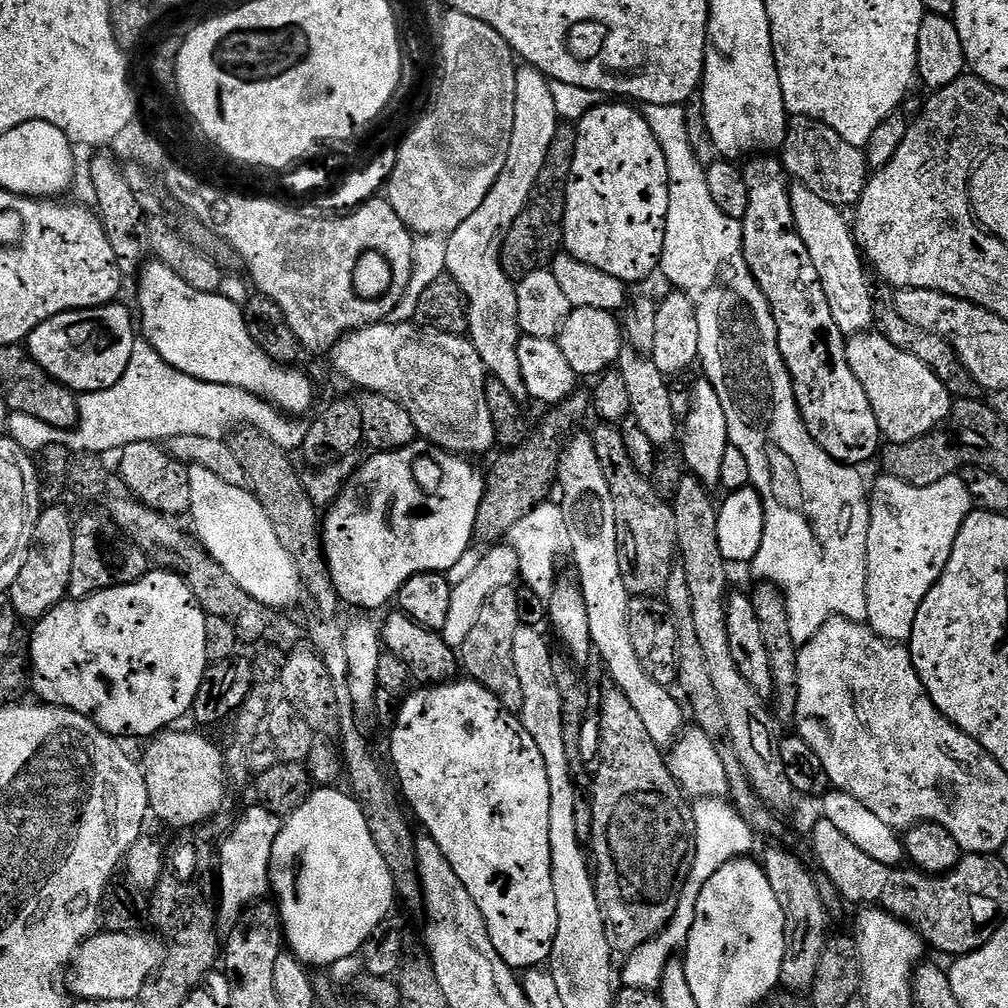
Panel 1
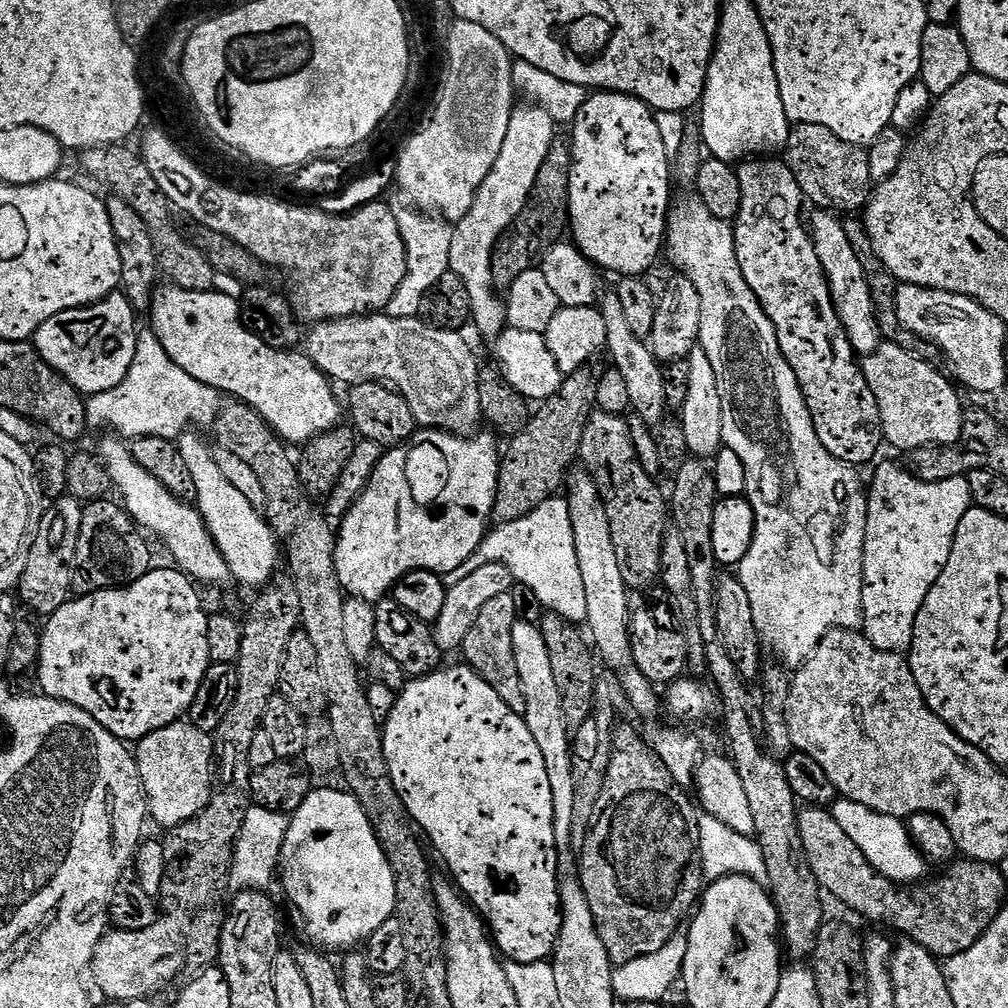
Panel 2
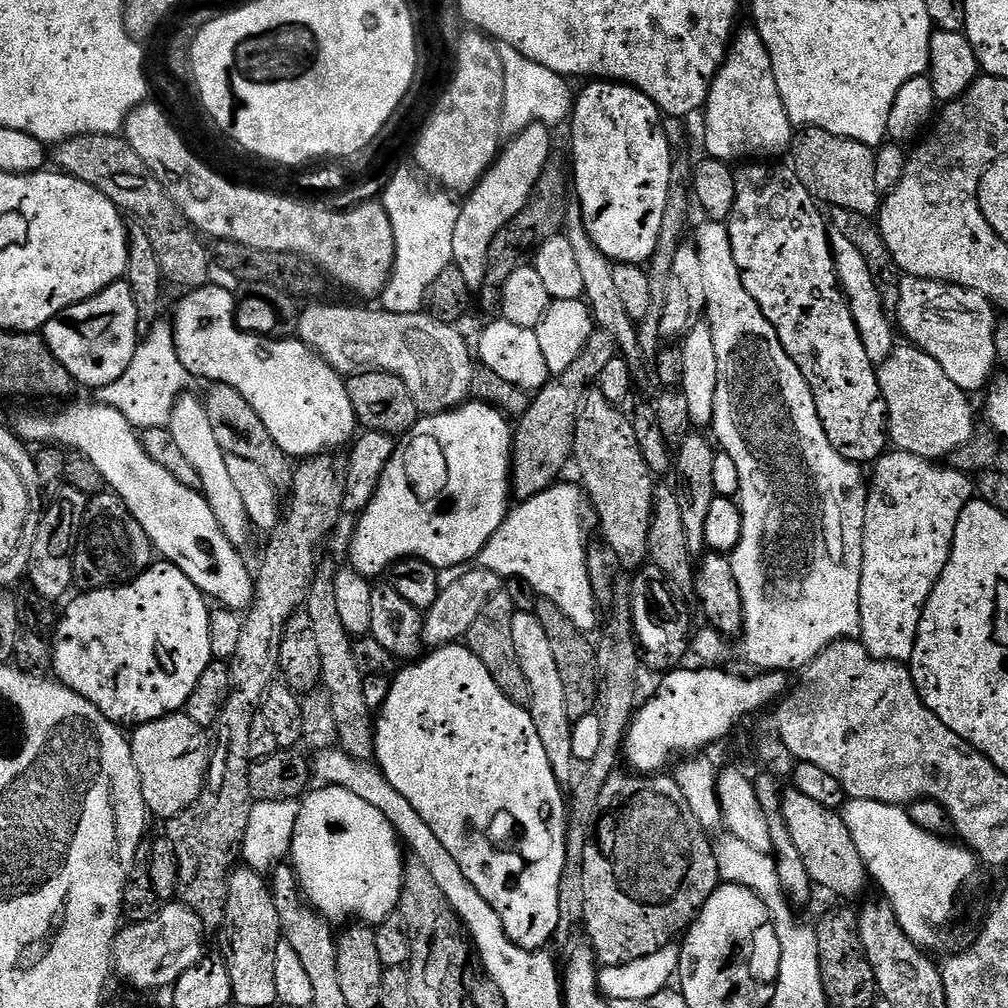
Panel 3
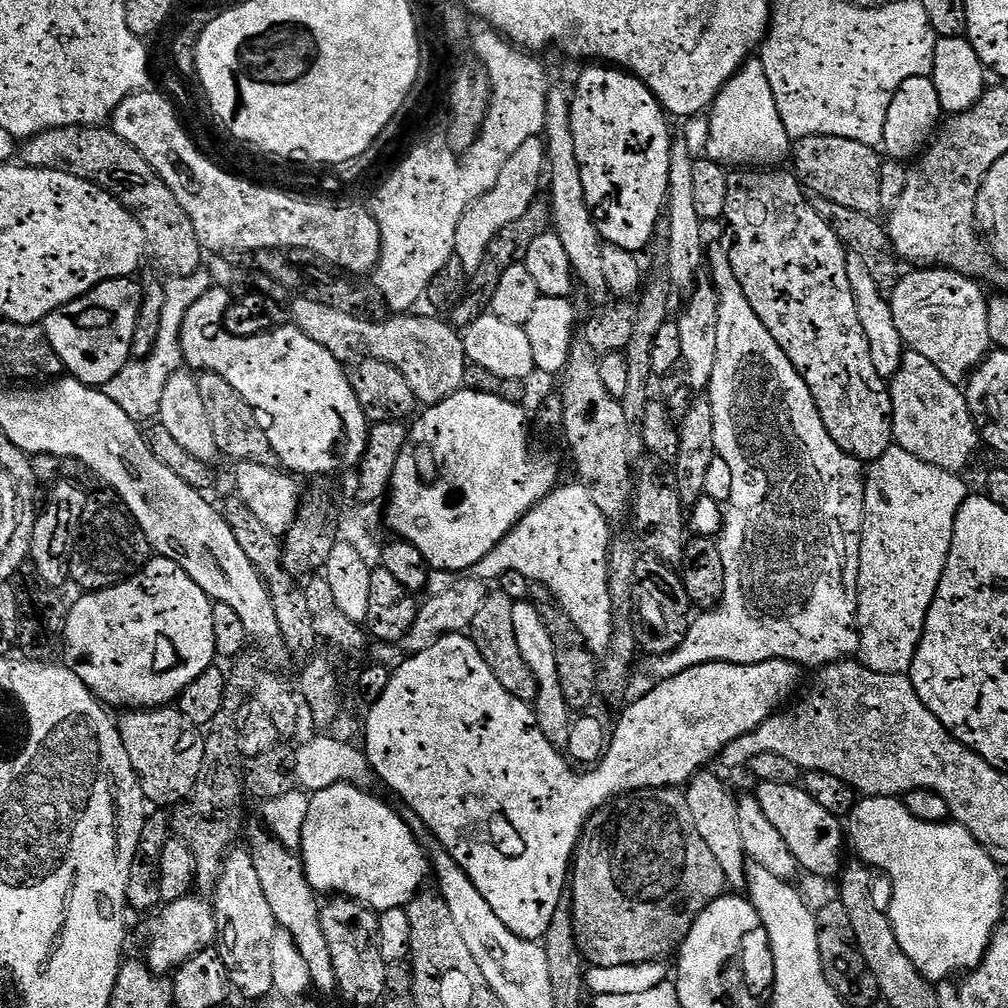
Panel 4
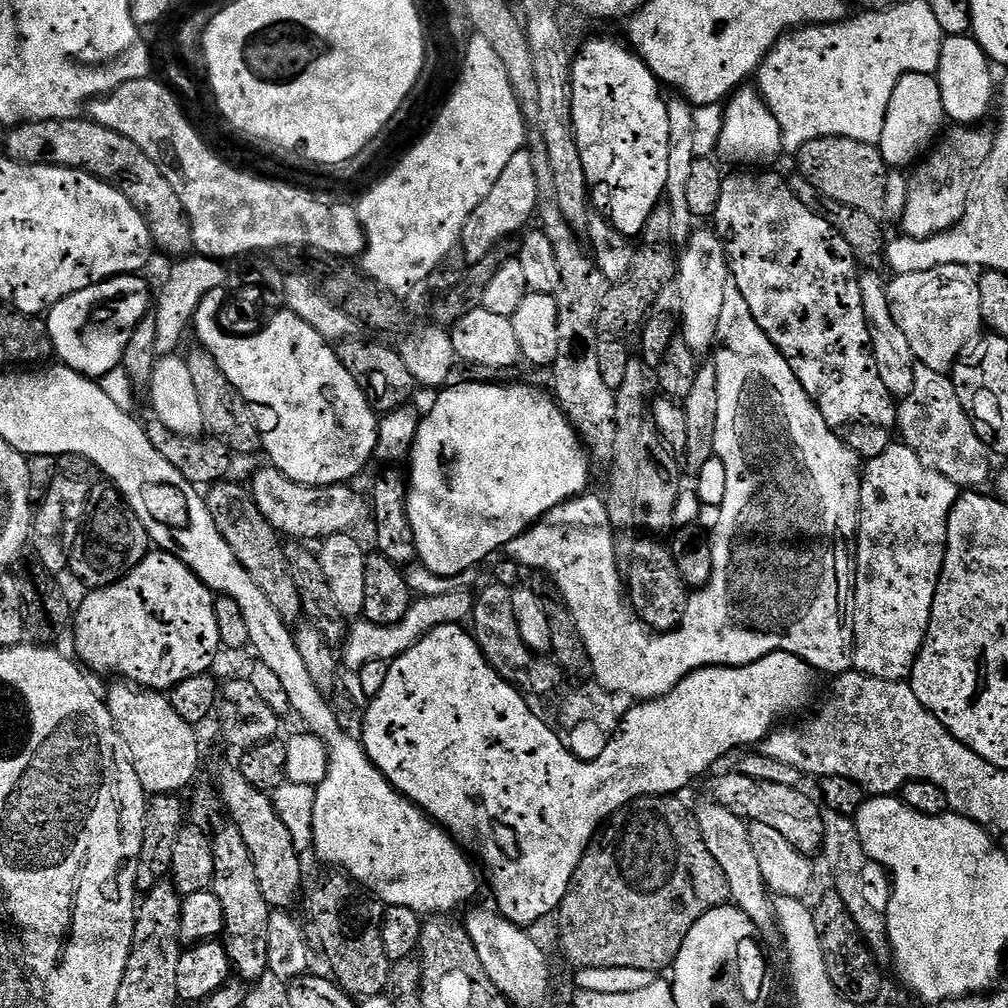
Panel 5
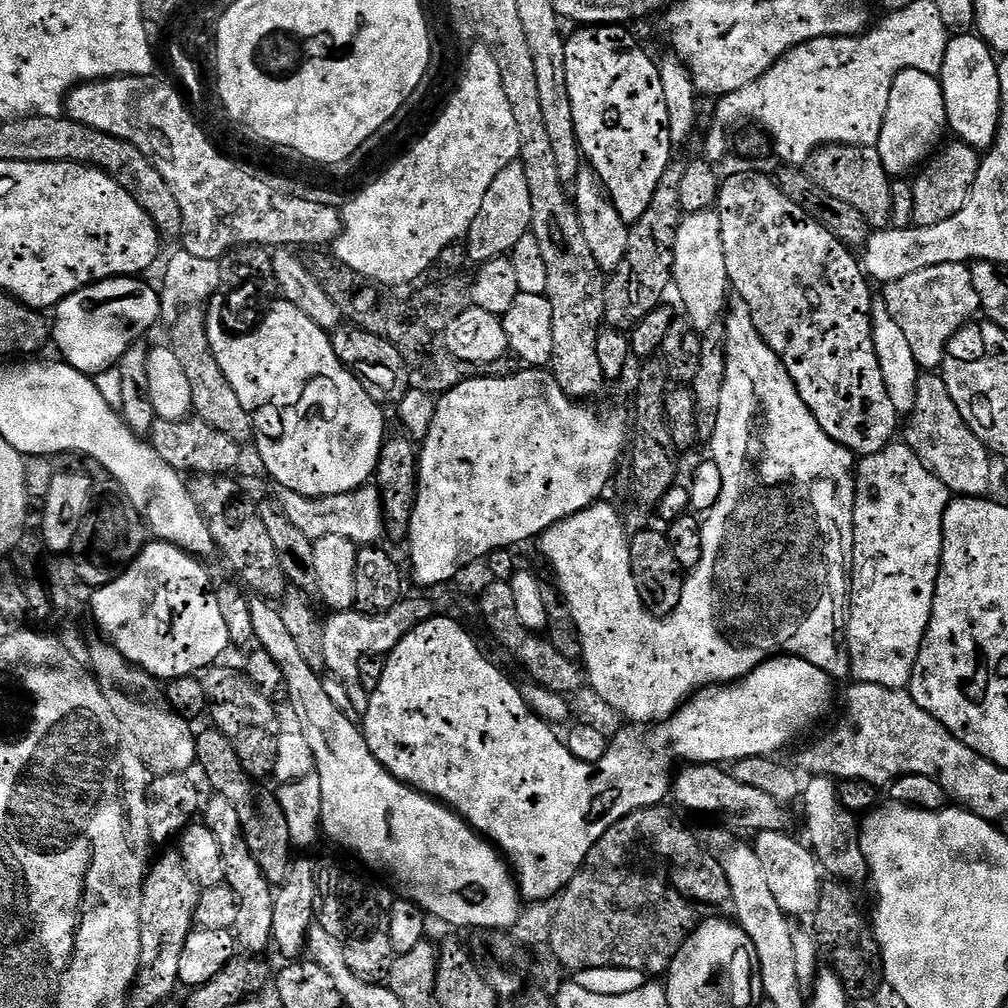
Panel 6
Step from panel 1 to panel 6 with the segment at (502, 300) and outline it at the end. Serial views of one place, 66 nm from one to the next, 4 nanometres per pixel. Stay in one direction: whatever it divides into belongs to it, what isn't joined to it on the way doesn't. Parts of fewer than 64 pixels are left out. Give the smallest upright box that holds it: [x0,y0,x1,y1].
[466,162,531,266]

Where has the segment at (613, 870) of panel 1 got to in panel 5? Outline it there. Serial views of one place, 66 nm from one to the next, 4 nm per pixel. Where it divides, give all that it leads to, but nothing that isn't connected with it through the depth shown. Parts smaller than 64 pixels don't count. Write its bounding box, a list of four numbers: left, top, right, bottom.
[558,796,730,974]

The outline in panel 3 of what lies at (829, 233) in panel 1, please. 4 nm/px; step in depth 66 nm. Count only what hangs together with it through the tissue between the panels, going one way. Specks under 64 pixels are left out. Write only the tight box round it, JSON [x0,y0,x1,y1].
[830,231,898,365]

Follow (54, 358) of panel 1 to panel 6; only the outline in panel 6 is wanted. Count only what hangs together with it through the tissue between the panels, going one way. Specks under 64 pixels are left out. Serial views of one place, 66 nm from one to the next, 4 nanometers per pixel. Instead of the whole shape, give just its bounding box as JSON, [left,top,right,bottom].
[52,276,162,374]

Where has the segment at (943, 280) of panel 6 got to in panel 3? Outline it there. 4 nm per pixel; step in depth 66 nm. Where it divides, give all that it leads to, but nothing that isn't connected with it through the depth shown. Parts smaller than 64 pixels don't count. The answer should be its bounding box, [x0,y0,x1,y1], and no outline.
[894,276,998,394]

